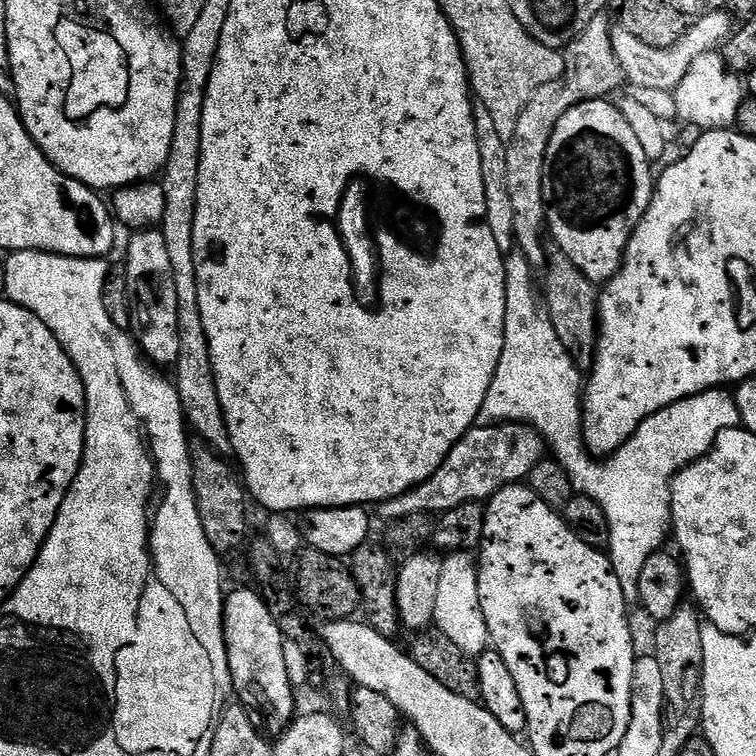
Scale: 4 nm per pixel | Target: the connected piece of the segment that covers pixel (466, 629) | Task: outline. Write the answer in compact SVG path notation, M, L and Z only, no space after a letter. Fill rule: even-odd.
M471 551L453 552L443 557L442 579L438 586L438 606L436 607L435 627L458 650L468 656L478 658L483 652L489 651L490 641L486 618L482 618L480 599L478 598L478 560Z

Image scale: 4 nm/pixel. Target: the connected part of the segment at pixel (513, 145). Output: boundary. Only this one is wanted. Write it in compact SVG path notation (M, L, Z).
M604 14L595 16L591 20L590 26L586 26L586 30L582 30L582 34L578 34L578 38L571 40L568 47L563 49L564 73L554 82L542 86L542 90L538 90L534 94L534 98L530 98L530 102L526 102L526 110L522 110L522 114L518 118L518 127L514 130L514 138L507 141L507 189L510 190L511 205L514 208L513 234L515 243L518 245L519 252L528 259L528 263L536 270L543 269L546 264L544 236L546 240L548 207L544 205L544 167L546 166L546 150L550 146L554 126L558 126L558 122L562 118L562 114L566 114L566 110L570 110L587 100L603 100L611 97L611 92L619 84L625 83L622 66L618 66L618 58L614 58L614 46L612 45L614 24L611 19L608 21L606 17L607 15Z

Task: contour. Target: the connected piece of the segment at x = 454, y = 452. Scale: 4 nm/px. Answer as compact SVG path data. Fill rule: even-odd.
M481 424L474 426L446 454L446 462L418 486L398 498L390 498L379 505L378 512L384 522L406 518L410 514L443 514L463 504L487 501L508 484L527 481L530 470L545 459L546 445L528 424Z

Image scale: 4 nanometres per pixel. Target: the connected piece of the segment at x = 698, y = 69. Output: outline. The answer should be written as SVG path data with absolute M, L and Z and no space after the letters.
M715 50L694 58L693 65L676 87L673 96L678 106L678 118L683 123L696 125L705 131L717 131L728 130L735 125L738 108L746 98L746 92L743 81L730 71L723 55Z

